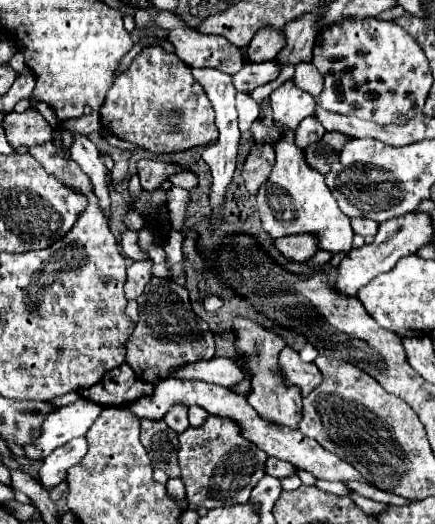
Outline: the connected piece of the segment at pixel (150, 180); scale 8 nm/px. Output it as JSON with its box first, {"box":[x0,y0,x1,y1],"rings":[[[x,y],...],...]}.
{"box":[136,160,182,190],"rings":[[[140,160],[136,164],[136,172],[140,176],[140,184],[144,186],[144,190],[154,190],[162,182],[168,182],[172,174],[182,172],[182,168],[178,164],[166,164],[166,162],[154,160]]]}

